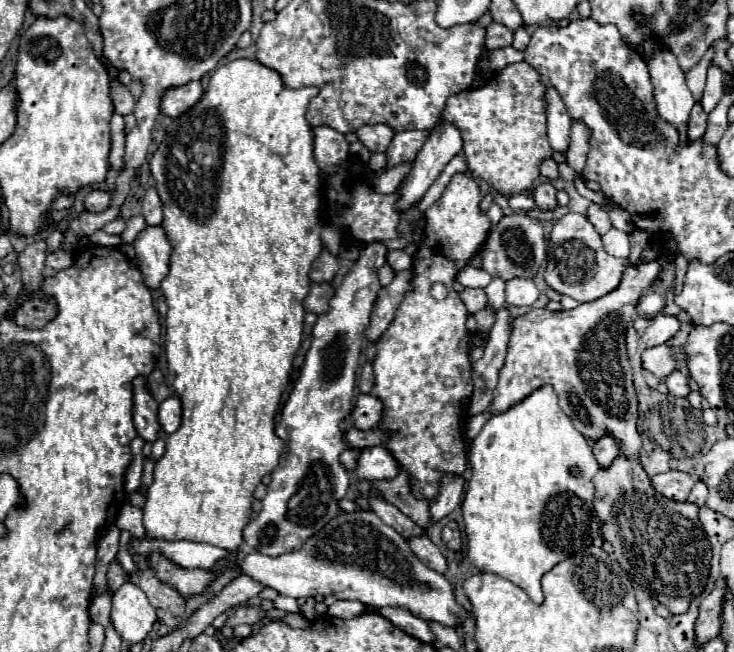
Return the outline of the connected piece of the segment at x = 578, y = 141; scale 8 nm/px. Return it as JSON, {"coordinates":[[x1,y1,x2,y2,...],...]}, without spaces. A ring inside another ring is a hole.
{"coordinates":[[573,121,573,125,571,125,571,145,569,145,569,151,565,153,565,157,567,157,567,163,579,173,585,167,587,153,589,153,589,147,591,147,589,137,591,137,589,127,583,121]]}

